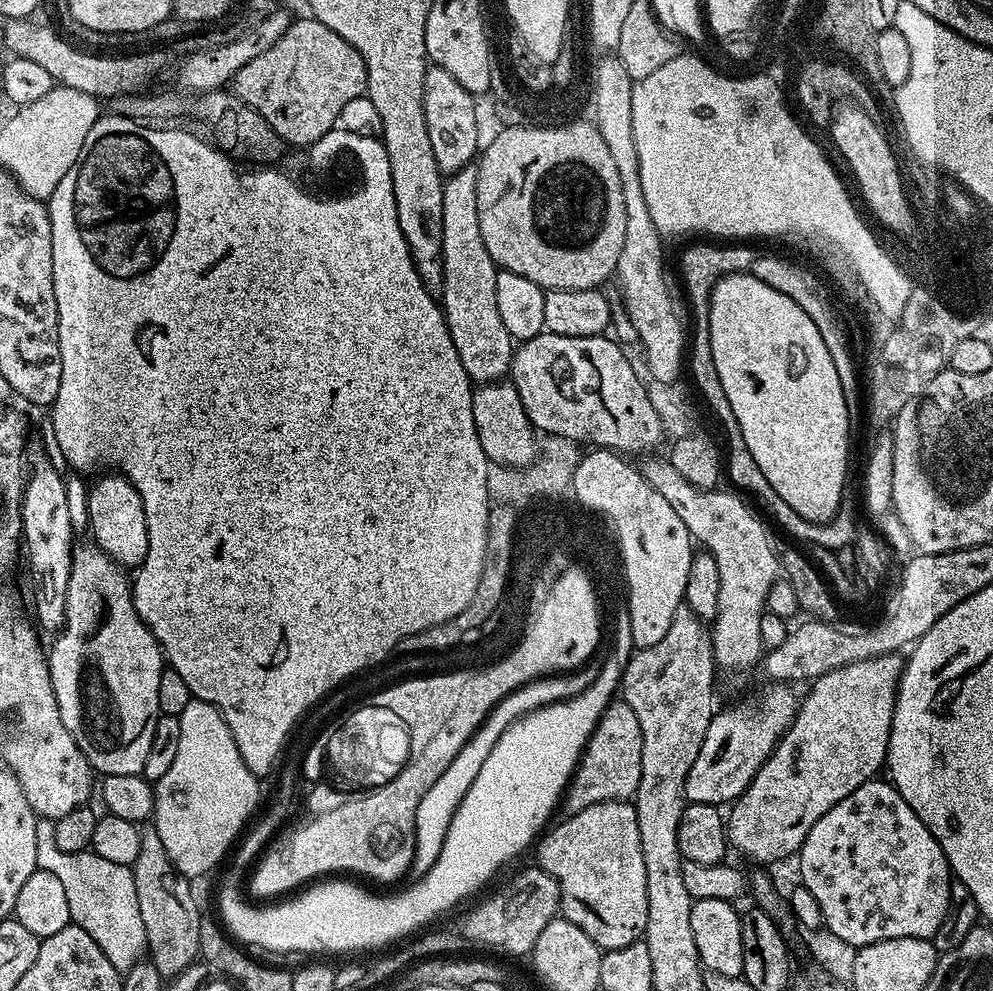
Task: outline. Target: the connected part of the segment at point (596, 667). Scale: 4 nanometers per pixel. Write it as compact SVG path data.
M594 660L573 672L544 676L542 679L526 682L510 694L506 694L506 698L502 698L498 706L488 711L488 717L480 723L478 730L466 742L466 746L458 750L454 762L446 766L446 771L439 776L438 782L434 782L434 786L426 790L422 802L418 802L418 810L414 814L414 858L410 862L407 874L409 881L415 882L425 878L430 871L430 866L438 862L438 854L442 854L442 842L446 841L447 830L454 819L455 811L458 810L462 798L466 797L466 792L478 775L478 770L485 765L486 758L497 745L503 732L516 720L522 719L530 712L548 707L552 703L566 703L568 699L576 698L588 690L600 673L600 665L599 661Z

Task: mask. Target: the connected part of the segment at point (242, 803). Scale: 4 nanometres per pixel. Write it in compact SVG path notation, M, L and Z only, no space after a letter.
M192 698L189 701L189 704L178 712L182 734L179 735L174 762L170 770L166 770L166 774L162 774L162 778L154 784L154 827L164 838L166 854L170 854L176 869L185 874L210 871L227 854L228 847L237 843L238 837L245 831L244 823L253 819L252 811L260 804L261 784L258 777L246 766L246 762L242 762L242 754L238 754L238 746L222 713L204 700Z

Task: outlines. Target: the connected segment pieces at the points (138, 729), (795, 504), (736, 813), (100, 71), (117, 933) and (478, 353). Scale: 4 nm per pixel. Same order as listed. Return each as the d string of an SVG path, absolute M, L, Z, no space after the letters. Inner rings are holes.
M87 542L75 549L72 554L72 569L70 570L69 588L66 590L65 614L63 627L55 633L56 641L52 648L47 649L48 669L50 670L50 682L54 686L54 698L58 698L58 714L62 718L62 726L70 730L74 742L80 746L82 754L87 758L89 764L97 773L104 776L113 776L114 774L134 774L135 776L143 773L146 766L146 757L150 750L150 742L154 742L154 726L162 714L160 708L160 683L164 680L164 668L166 672L166 661L164 658L164 649L154 638L154 634L142 622L138 610L134 608L134 598L132 597L132 580L129 573L121 568L116 561L111 560L105 552L101 552L95 543ZM80 684L92 684L92 705L84 708L80 712Z
M751 271L730 273L721 276L712 288L712 299L708 301L708 321L710 322L710 344L714 354L714 364L718 366L718 378L722 378L722 390L726 390L726 398L730 398L730 410L734 410L734 418L742 430L742 438L746 438L746 446L758 462L758 470L766 474L766 482L778 490L778 498L788 502L802 518L813 522L825 522L832 519L845 499L844 483L848 480L848 411L850 405L843 396L843 386L838 378L838 369L834 366L830 351L827 350L813 319L782 290L768 283L767 279L752 276Z
M891 652L830 670L811 681L809 688L812 689L799 701L794 722L784 731L748 789L731 805L732 813L727 813L728 843L735 851L737 848L756 866L768 866L764 864L784 860L787 856L795 857L806 842L806 834L810 834L810 826L814 826L830 806L838 806L846 794L854 794L858 786L873 779L879 773L876 771L885 767L896 691L905 663L903 655Z
M8 18L3 21L4 44L9 53L38 62L38 66L44 67L57 85L78 90L83 96L111 98L139 93L147 89L144 87L164 64L160 56L95 56L95 51L85 50L72 42L67 44L68 40L55 27L47 28L34 21L32 18Z
M37 819L37 869L47 870L62 882L66 898L70 902L72 923L77 924L110 958L121 974L129 972L135 964L141 963L146 952L148 939L142 922L142 910L138 910L138 894L134 890L134 878L129 865L106 862L94 851L67 852L58 850L54 843L54 823Z
M472 166L451 173L444 181L442 270L444 321L448 324L450 338L454 338L454 350L458 350L462 366L466 366L466 374L476 386L503 381L512 367L514 341L498 315L498 269L490 258L490 250L486 250L486 242L482 242L482 230L478 230L476 169Z

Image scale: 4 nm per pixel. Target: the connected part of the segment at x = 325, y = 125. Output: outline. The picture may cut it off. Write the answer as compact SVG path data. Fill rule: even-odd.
M315 18L307 19L293 19L286 34L282 34L282 38L278 38L278 42L274 42L274 46L266 50L266 54L258 54L258 58L246 62L246 66L242 66L242 70L236 72L230 84L234 95L244 104L256 109L258 114L262 114L262 118L266 118L269 126L288 146L292 144L311 146L314 142L318 142L322 134L337 127L339 120L336 119L343 114L344 107L359 96L361 99L368 91L366 70L358 50L354 50L354 46L350 46L346 38L334 34L330 26L322 26L322 22L318 22Z

